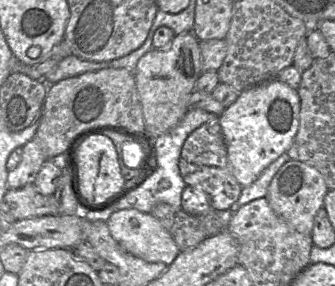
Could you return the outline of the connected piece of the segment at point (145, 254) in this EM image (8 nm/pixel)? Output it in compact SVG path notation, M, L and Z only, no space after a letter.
M137 209L115 211L106 221L111 236L131 255L151 263L170 265L180 250L169 232L150 213Z

